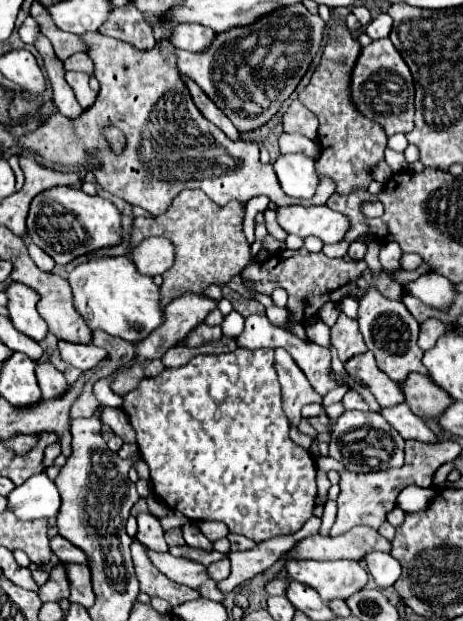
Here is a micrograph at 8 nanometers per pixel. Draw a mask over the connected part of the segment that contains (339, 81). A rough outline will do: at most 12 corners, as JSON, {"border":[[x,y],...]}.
{"border":[[332,20],[298,96],[320,122],[316,172],[366,188],[384,160],[382,126],[362,116],[350,74],[362,46]]}

